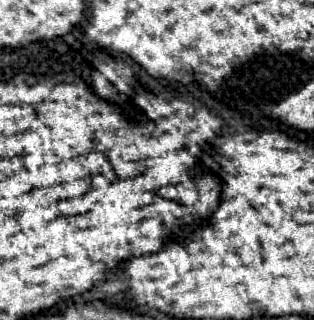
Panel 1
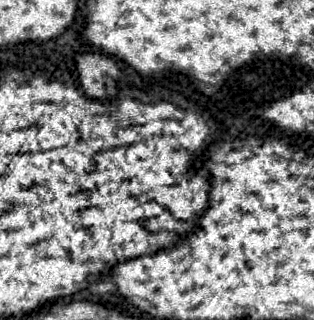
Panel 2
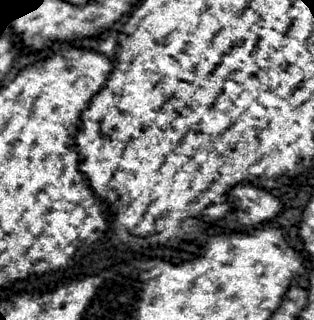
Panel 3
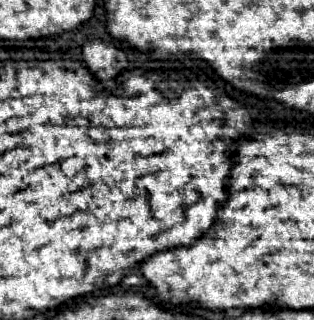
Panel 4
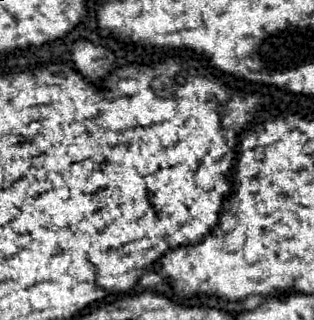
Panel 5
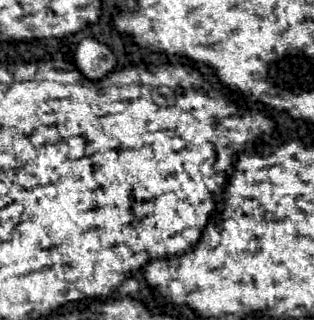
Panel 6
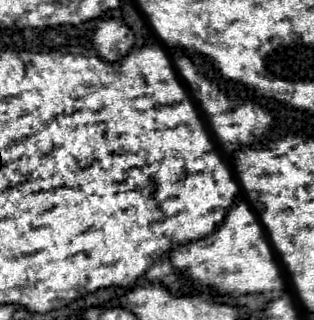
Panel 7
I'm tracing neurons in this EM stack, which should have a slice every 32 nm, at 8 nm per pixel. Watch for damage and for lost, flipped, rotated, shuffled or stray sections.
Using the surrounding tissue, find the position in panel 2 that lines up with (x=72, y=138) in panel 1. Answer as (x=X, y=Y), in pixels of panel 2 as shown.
(x=59, y=140)

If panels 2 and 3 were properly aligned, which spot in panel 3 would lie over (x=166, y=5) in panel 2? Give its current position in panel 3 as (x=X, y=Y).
(x=238, y=300)

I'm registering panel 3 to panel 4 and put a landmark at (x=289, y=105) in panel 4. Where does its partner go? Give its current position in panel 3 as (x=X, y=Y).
(x=84, y=283)

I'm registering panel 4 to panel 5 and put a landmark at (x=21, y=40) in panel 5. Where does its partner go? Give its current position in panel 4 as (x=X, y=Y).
(x=33, y=28)

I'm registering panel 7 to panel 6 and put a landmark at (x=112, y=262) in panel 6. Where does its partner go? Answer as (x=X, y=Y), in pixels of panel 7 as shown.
(x=133, y=249)

